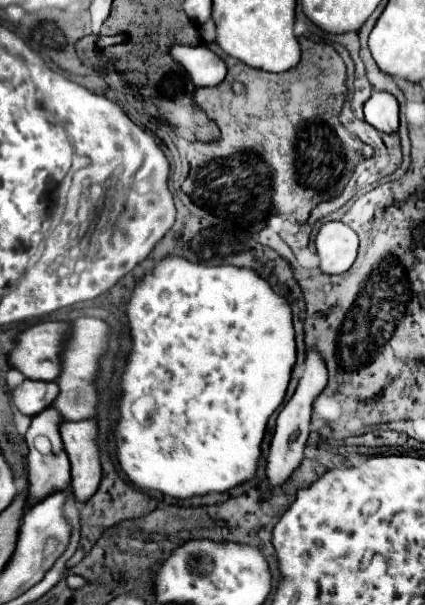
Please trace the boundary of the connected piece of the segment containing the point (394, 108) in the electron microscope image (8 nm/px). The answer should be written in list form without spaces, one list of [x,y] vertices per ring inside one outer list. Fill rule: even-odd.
[[[373,91],[365,103],[365,121],[381,133],[399,131],[399,103],[391,93]]]

